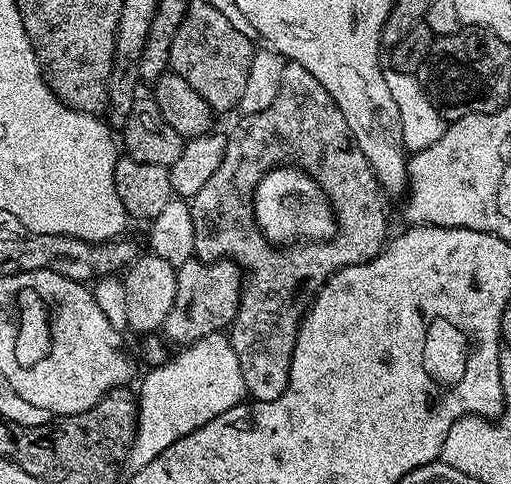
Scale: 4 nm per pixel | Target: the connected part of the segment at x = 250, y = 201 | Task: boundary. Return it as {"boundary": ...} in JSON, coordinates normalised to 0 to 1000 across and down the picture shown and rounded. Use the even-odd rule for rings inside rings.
{"boundary":[[[564,126],[552,147],[552,180],[544,188],[544,205],[536,205],[536,213],[528,213],[521,229],[489,233],[468,246],[472,250],[464,254],[462,269],[444,277],[442,320],[434,320],[434,339],[427,353],[419,353],[419,364],[403,376],[395,395],[387,395],[387,403],[372,409],[380,461],[380,523],[389,537],[403,541],[470,531],[466,548],[472,558],[481,560],[483,587],[476,591],[470,632],[450,674],[450,702],[458,733],[466,733],[474,783],[485,812],[503,829],[526,829],[544,824],[564,798],[579,694],[599,645],[595,605],[618,607],[644,572],[652,572],[665,556],[679,548],[706,548],[710,539],[726,539],[742,527],[763,490],[759,440],[751,434],[753,401],[736,376],[716,320],[708,320],[701,295],[685,279],[685,262],[677,262],[677,246],[669,246],[669,229],[661,229],[638,180],[630,180],[630,171],[622,171],[622,163],[614,163],[614,155],[599,147],[599,138]],[[542,345],[593,349],[624,378],[650,417],[650,438],[658,442],[656,490],[644,498],[548,512],[519,494],[517,479],[501,459],[497,403],[513,368]]]}

